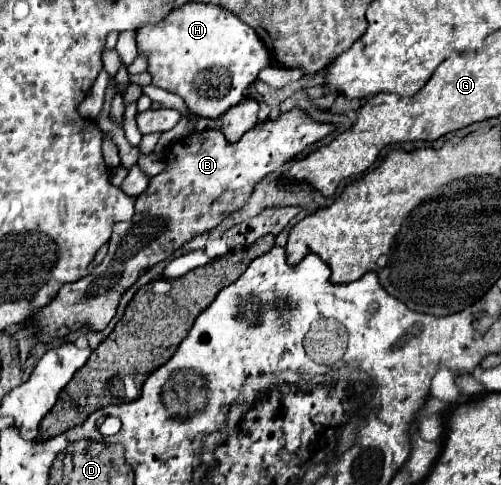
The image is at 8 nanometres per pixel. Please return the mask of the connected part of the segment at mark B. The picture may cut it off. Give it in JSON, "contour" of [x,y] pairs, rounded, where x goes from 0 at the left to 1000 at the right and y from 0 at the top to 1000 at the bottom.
{"contour":[[[603,223],[575,227],[551,247],[515,252],[475,293],[455,293],[439,268],[383,272],[335,301],[327,313],[331,346],[299,367],[299,384],[271,408],[271,441],[255,458],[228,466],[216,499],[220,515],[204,544],[160,581],[120,594],[120,606],[80,647],[68,668],[84,701],[132,693],[140,680],[180,672],[204,680],[232,647],[232,631],[251,594],[307,544],[331,536],[387,487],[439,466],[455,445],[479,433],[503,404],[511,379],[543,355],[563,351],[611,301],[667,272],[655,252],[631,252]]]}

